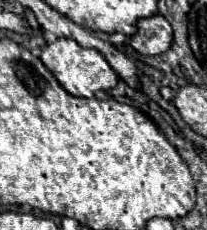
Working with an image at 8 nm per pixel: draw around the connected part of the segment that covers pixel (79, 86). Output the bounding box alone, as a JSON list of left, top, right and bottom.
[40,38,118,98]

